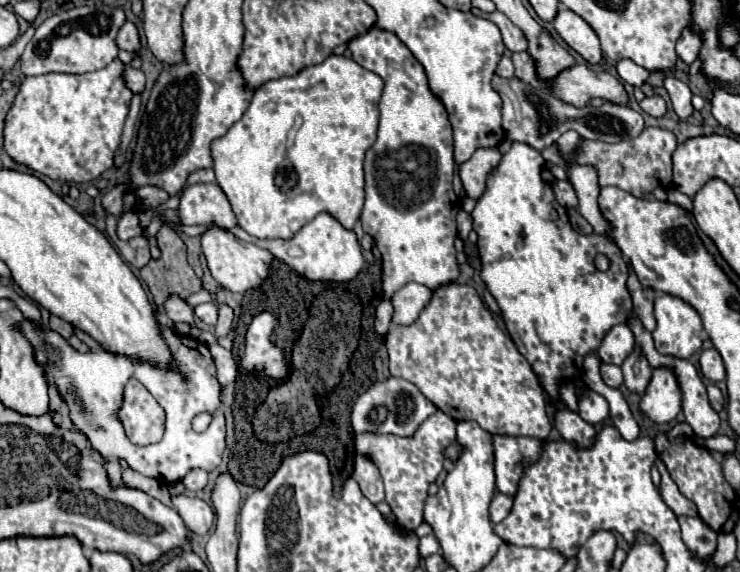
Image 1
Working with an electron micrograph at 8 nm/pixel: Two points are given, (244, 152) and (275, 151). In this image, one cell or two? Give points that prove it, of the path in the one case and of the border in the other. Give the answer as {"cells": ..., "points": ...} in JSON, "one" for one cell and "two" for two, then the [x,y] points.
{"cells":"one","points":[[259,152]]}

